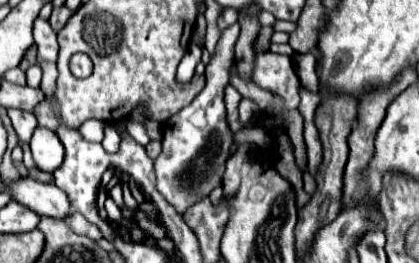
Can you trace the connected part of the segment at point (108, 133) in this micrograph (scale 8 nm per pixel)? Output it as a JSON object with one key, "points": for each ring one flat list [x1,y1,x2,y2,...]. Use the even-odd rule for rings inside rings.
{"points":[[105,126,105,138,103,138,103,148,107,152,117,152,119,148,119,142,121,142,121,136,117,134,117,130,113,126]]}

